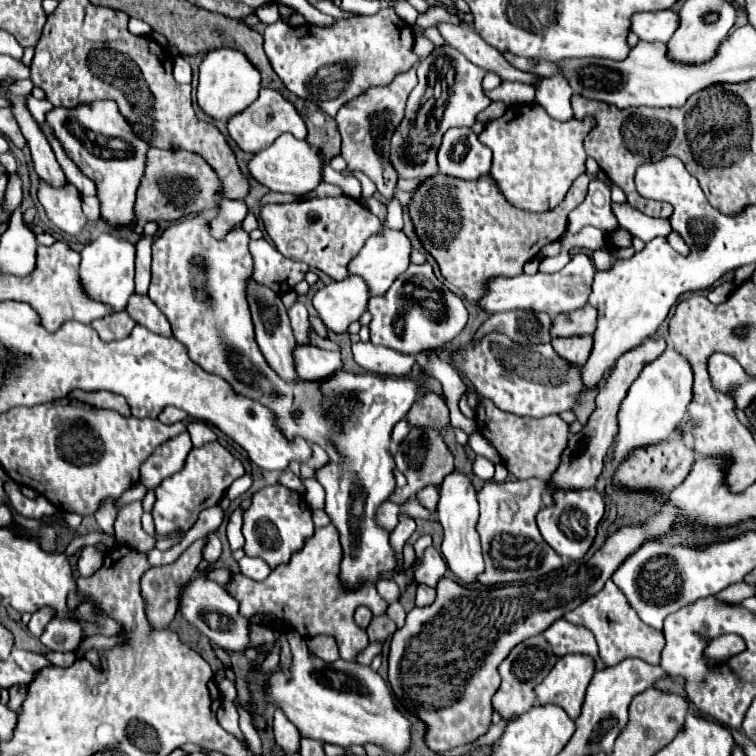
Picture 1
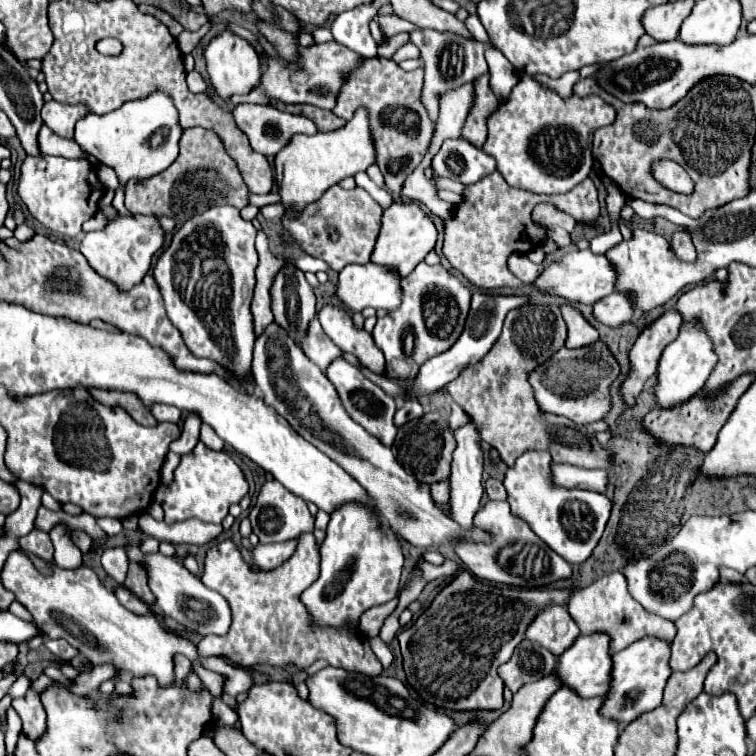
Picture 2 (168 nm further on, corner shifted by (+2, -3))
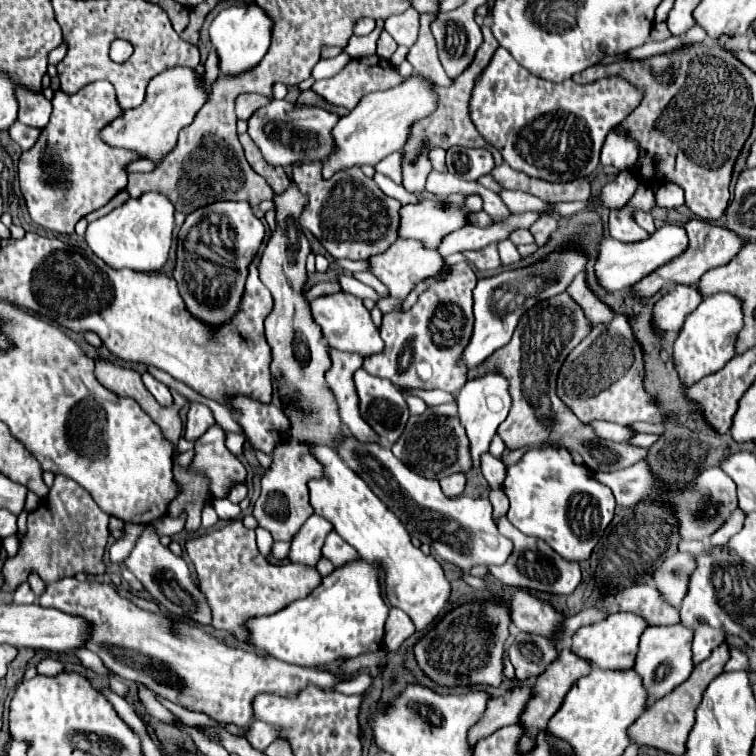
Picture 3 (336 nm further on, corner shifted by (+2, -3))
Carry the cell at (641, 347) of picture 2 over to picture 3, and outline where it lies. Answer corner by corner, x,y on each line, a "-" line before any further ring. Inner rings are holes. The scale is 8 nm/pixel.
679,285
675,291
667,293
663,299
659,299
653,307
653,333
665,335
669,331
679,331
683,327
685,317
703,301
701,293
695,285
685,287

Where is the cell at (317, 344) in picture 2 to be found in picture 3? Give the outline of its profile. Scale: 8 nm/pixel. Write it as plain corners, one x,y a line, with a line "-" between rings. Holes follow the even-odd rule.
329,347
329,355
331,355
331,367
327,369
327,385
335,393
343,425
359,441
377,441
379,437
371,431
371,427
359,415
357,393
353,385
353,371
363,365
363,357
355,353
333,351
331,347

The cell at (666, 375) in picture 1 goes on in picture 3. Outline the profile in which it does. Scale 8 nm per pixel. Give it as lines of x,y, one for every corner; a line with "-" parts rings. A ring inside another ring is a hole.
717,293
699,303
699,307
685,319
673,349
673,365
679,381
689,387
699,379
719,371
729,359
735,357
735,339
743,327
741,303
729,293

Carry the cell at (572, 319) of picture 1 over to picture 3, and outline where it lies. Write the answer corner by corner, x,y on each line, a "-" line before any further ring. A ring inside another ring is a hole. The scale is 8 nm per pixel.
693,217
691,221
685,223
685,231
687,231
687,237
689,237
687,251
683,251
683,255
671,259
671,263
665,263
665,267
657,267
651,275
647,275
639,283
635,283
629,289
629,295
633,299
645,301
645,299
657,295
663,287
675,287
679,283
699,283
703,273
707,273
709,269
715,269
715,267
721,267
721,265
729,263
737,255
741,245
743,245
743,239
737,237
735,233
727,231
721,225
715,225
715,223
697,219
697,217

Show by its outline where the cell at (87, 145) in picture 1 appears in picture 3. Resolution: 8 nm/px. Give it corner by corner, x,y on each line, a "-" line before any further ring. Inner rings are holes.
199,65
195,73
185,67
175,67
151,79
141,107
123,111
119,119
113,119
107,127
103,127
103,131
99,131
99,137
103,139
103,143
107,143
109,147
123,147
123,149
135,151
141,159
159,163
175,147
179,131
191,125
193,117
207,101
205,89
203,85
197,83
195,75
203,77
203,65

